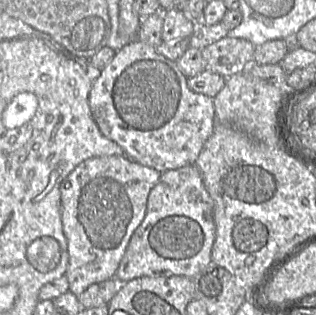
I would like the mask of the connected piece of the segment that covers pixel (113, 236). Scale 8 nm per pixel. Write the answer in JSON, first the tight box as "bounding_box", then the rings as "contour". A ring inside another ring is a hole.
{"bounding_box":[61,156,161,297],"contour":[[[125,156],[92,157],[61,183],[61,220],[68,245],[65,277],[76,297],[90,285],[115,278],[132,234],[144,220],[147,199],[161,173]]]}

